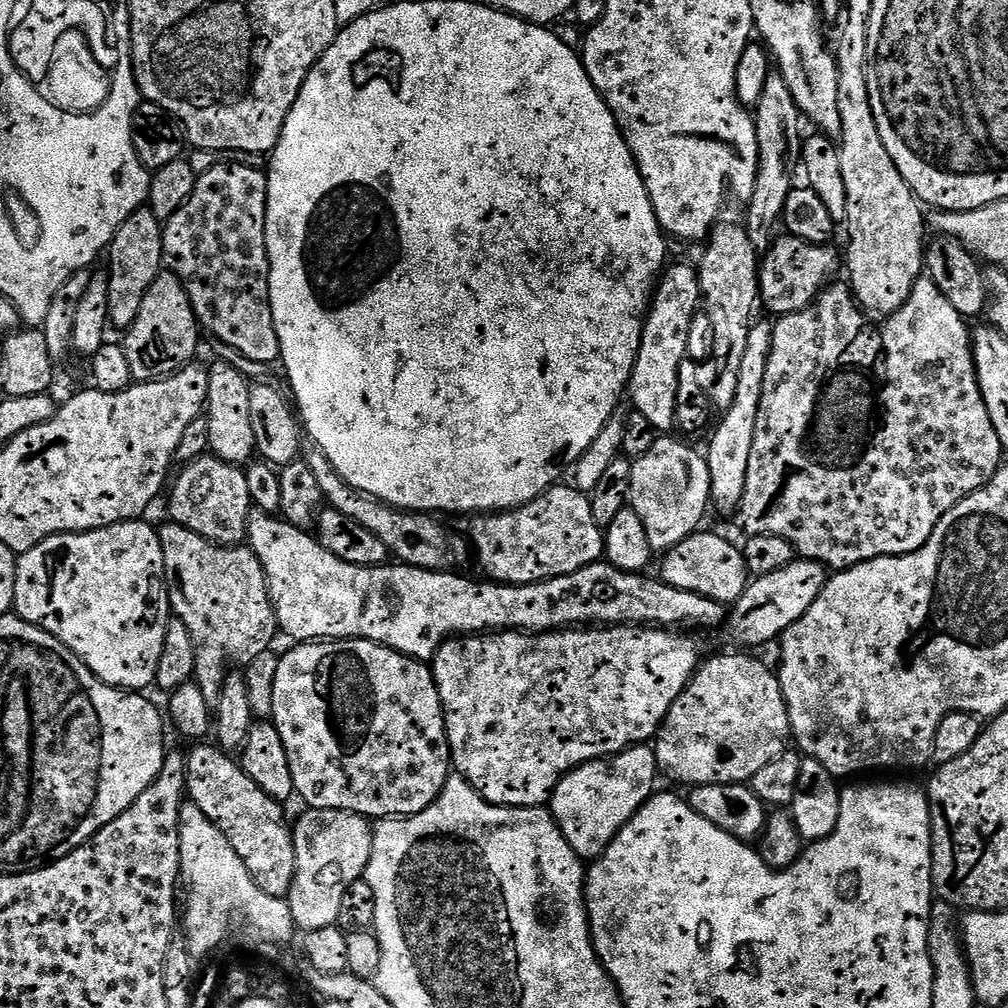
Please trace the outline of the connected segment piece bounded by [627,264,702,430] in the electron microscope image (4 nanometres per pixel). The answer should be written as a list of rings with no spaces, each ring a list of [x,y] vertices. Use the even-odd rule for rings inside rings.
[[[676,264],[659,277],[644,321],[644,333],[634,362],[627,395],[631,407],[641,412],[656,430],[668,430],[676,420],[676,395],[680,385],[680,364],[688,354],[688,335],[702,304],[700,277],[688,264]]]

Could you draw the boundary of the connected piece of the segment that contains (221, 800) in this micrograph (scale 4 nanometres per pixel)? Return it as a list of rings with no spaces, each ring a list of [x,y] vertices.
[[[196,746],[193,752],[187,753],[188,757],[188,774],[186,777],[186,792],[190,797],[190,800],[196,804],[197,808],[202,810],[206,818],[210,819],[222,830],[222,833],[230,840],[230,845],[234,846],[234,850],[238,852],[238,856],[242,858],[242,861],[246,864],[246,869],[253,876],[254,882],[258,884],[266,892],[266,894],[287,897],[290,886],[294,882],[294,874],[296,873],[296,855],[294,854],[294,842],[292,841],[292,828],[290,827],[290,820],[284,817],[285,805],[279,800],[275,800],[270,794],[266,794],[266,790],[262,790],[262,786],[258,786],[258,782],[254,782],[254,778],[250,778],[245,774],[243,767],[239,763],[236,764],[231,755],[227,752],[223,752],[219,747],[212,746],[212,748],[200,748],[204,746]]]

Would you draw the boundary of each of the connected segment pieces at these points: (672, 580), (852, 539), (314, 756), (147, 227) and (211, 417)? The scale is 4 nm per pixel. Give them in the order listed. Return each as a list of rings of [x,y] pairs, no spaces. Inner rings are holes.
[[[697,530],[687,536],[678,546],[663,553],[659,579],[671,588],[683,592],[693,592],[699,596],[709,596],[721,606],[732,606],[750,583],[750,573],[744,564],[744,554],[724,536],[715,536],[712,532]]]
[[[927,278],[918,279],[904,304],[883,321],[885,324],[880,332],[872,332],[868,325],[869,317],[853,296],[849,285],[836,283],[829,283],[808,308],[781,315],[772,324],[770,358],[766,362],[766,378],[762,382],[762,398],[754,426],[750,466],[746,470],[746,490],[738,516],[744,519],[748,536],[781,536],[792,543],[793,549],[803,559],[818,560],[829,569],[843,570],[879,556],[904,556],[907,552],[917,552],[930,538],[941,518],[965,496],[984,487],[1002,467],[1002,449],[978,386],[969,321],[954,310],[954,306],[950,306],[935,282]]]
[[[321,640],[319,642],[300,642],[289,650],[285,656],[281,655],[276,662],[276,673],[274,674],[274,682],[272,683],[272,706],[270,709],[271,723],[275,724],[278,734],[282,738],[282,746],[286,750],[286,758],[290,762],[290,774],[292,775],[292,787],[295,795],[301,796],[308,803],[309,809],[313,808],[333,808],[334,810],[342,810],[343,812],[357,812],[359,816],[367,816],[369,818],[407,818],[417,816],[422,810],[426,810],[440,796],[440,791],[446,786],[450,775],[450,769],[453,767],[452,751],[448,745],[448,731],[444,725],[444,707],[440,701],[440,691],[436,685],[435,678],[432,677],[432,669],[427,663],[415,660],[412,656],[404,656],[401,652],[395,652],[393,648],[387,648],[385,644],[376,644],[373,640]]]
[[[151,207],[139,208],[126,222],[122,222],[120,229],[116,231],[110,245],[110,256],[112,252],[112,265],[107,266],[109,278],[109,321],[113,329],[127,330],[134,318],[138,318],[138,310],[142,310],[142,298],[146,298],[146,290],[150,290],[152,280],[135,280],[132,276],[140,276],[144,268],[164,268],[164,251],[162,242],[164,241],[164,229],[162,221],[154,213]],[[120,272],[124,277],[120,280]]]
[[[225,360],[209,365],[207,378],[207,438],[209,451],[228,464],[247,465],[255,455],[253,419],[250,415],[251,381]]]

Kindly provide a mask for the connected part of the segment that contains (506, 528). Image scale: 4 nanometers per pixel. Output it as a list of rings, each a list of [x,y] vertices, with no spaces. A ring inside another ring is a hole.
[[[557,483],[548,488],[537,500],[495,514],[480,514],[468,528],[472,548],[484,567],[489,581],[505,584],[537,584],[539,580],[552,580],[556,576],[569,576],[586,566],[597,563],[604,556],[604,532],[596,524],[589,493],[580,492],[575,486]]]

